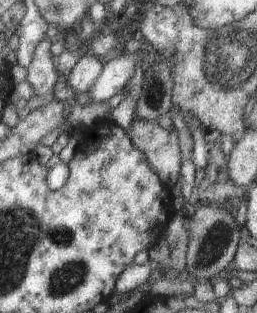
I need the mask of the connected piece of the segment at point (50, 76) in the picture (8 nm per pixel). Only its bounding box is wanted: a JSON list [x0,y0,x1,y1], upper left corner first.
[27,40,58,97]

